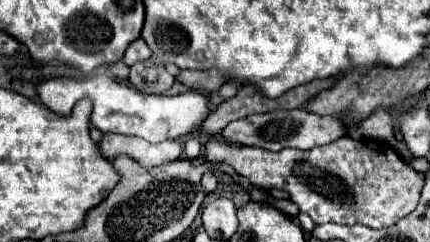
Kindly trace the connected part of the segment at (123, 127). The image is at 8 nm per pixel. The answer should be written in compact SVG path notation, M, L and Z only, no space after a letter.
M94 75L88 79L50 77L38 83L36 91L42 103L60 115L70 115L76 101L92 99L94 109L92 109L90 121L94 127L98 127L102 133L136 135L150 143L178 139L182 135L188 135L200 129L200 125L210 113L208 99L198 91L186 91L180 95L150 95L150 93L138 91L136 87L124 85L108 75Z

